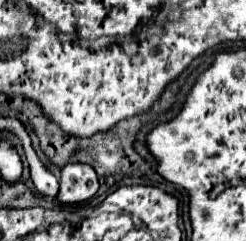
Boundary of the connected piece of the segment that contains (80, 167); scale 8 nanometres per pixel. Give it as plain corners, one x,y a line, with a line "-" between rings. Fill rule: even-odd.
66,164
60,176
58,200
64,204
76,204
92,198
98,192
98,176
90,164

